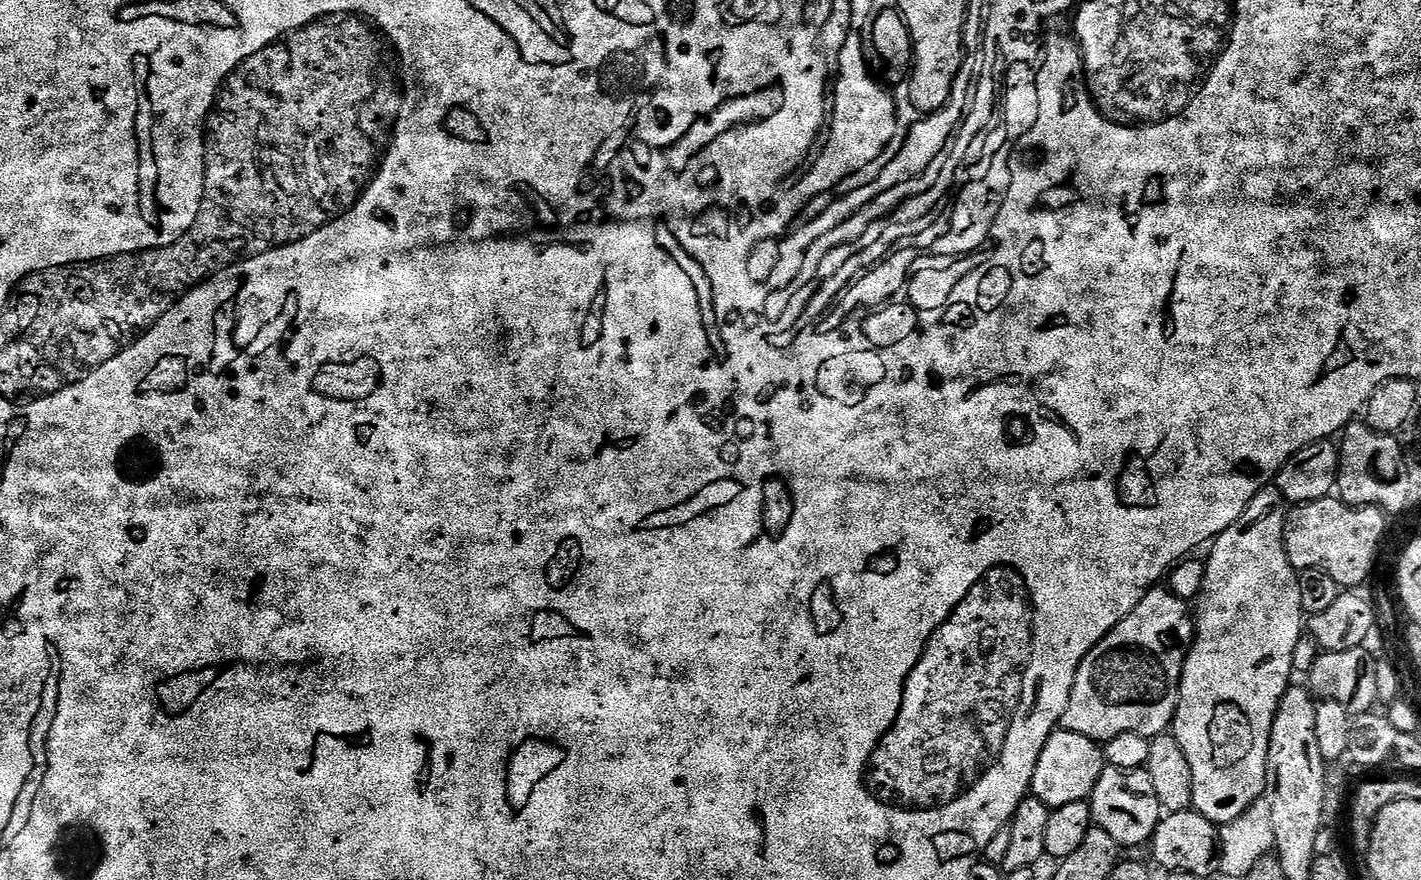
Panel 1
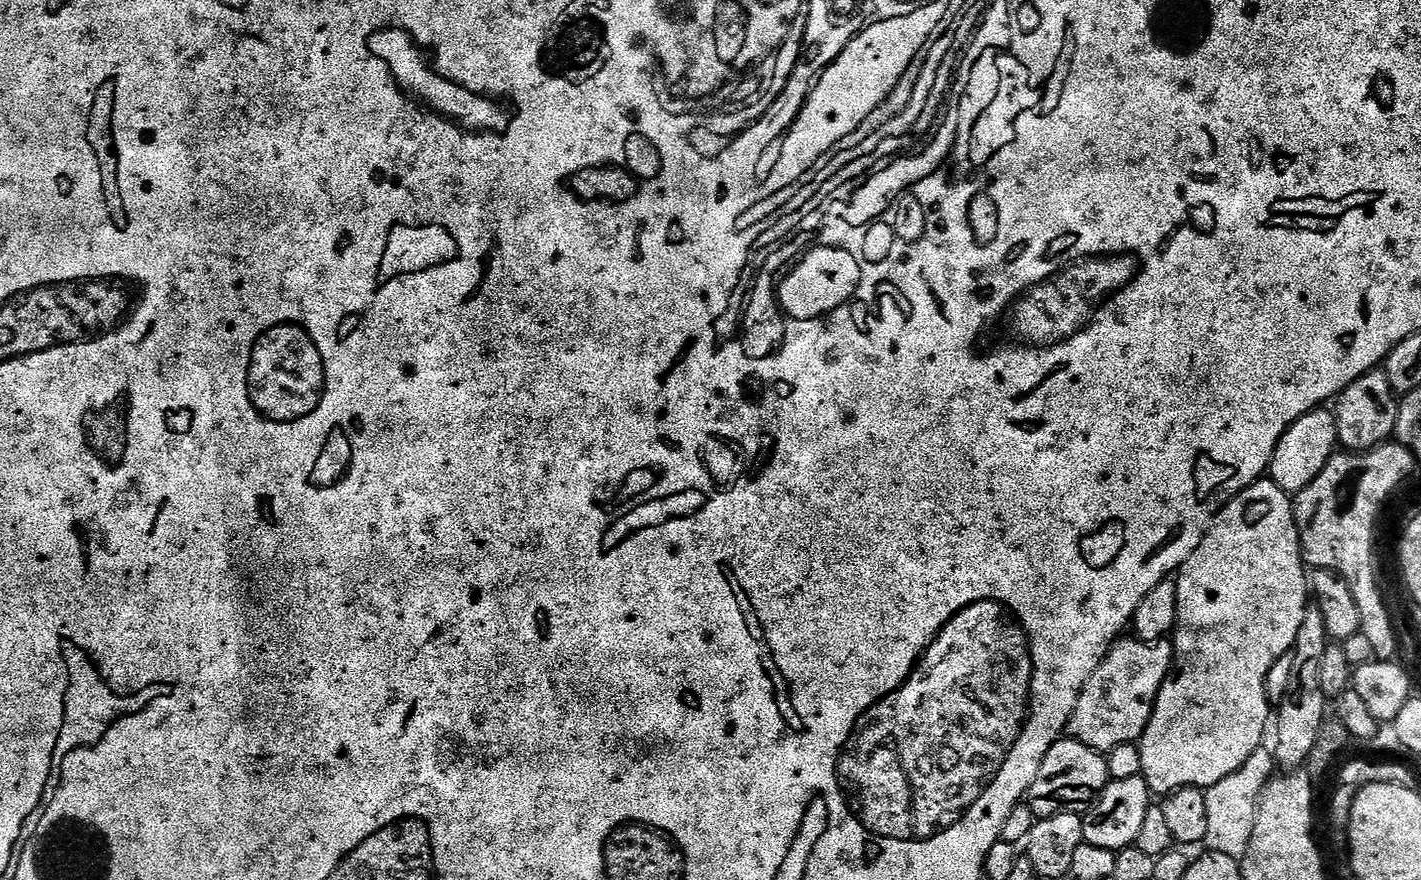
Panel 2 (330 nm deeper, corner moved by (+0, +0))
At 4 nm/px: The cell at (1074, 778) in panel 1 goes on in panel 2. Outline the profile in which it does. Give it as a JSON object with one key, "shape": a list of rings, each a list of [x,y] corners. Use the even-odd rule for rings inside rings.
{"shape":[[[1074,738],[1056,740],[1050,746],[1046,758],[1042,758],[1038,778],[1034,778],[1032,783],[1030,805],[1033,814],[1036,818],[1043,818],[1067,812],[1087,813],[1104,793],[1104,787],[1109,782],[1108,761],[1105,753],[1098,752],[1095,748],[1086,746]]]}

